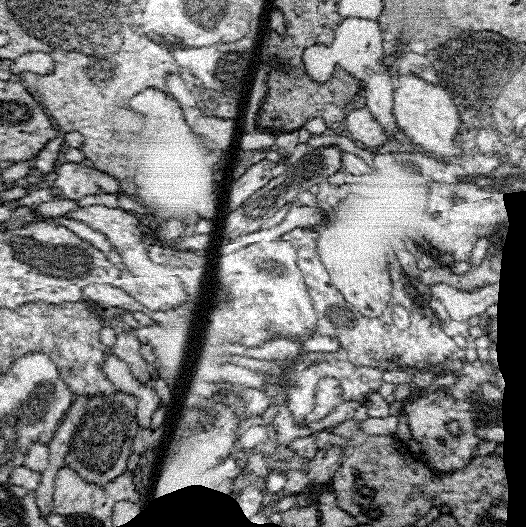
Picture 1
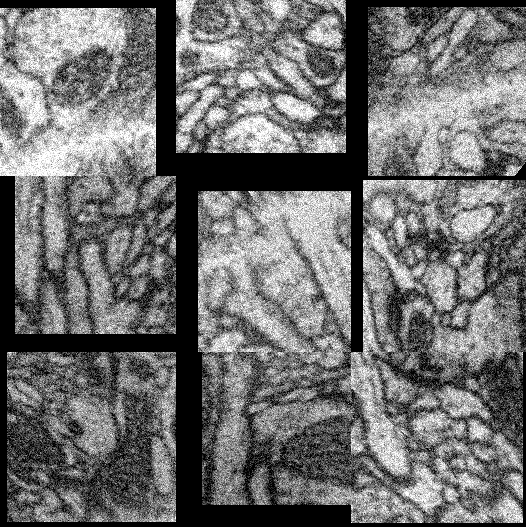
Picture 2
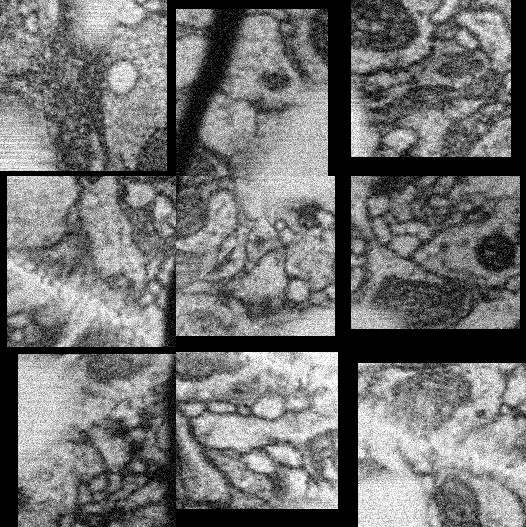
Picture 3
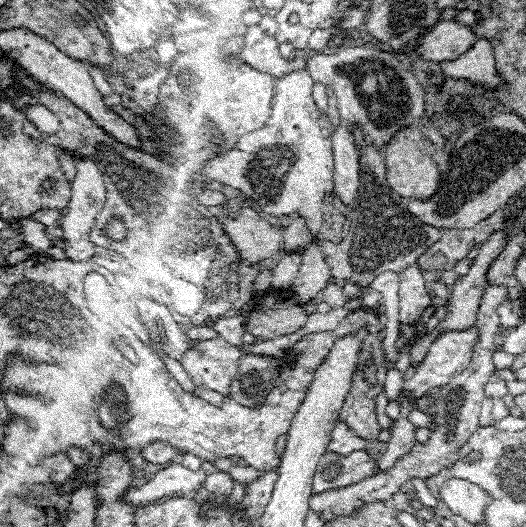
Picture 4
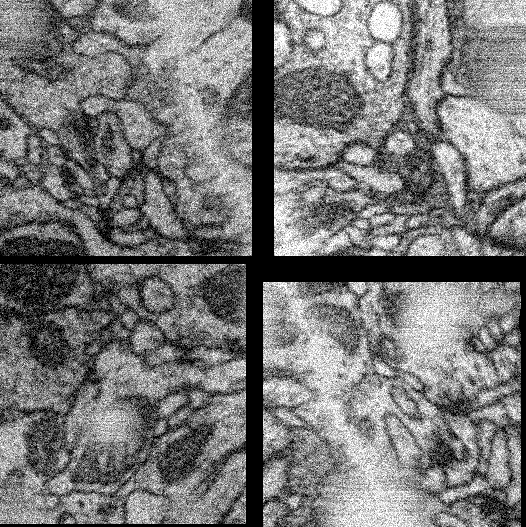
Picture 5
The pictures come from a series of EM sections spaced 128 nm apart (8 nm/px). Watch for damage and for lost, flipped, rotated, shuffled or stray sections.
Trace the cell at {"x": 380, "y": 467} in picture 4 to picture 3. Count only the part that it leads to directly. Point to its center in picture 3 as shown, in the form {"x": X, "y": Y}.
{"x": 30, "y": 213}

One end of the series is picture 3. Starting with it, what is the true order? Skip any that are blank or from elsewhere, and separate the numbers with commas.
3, 5, 1, 4, 2

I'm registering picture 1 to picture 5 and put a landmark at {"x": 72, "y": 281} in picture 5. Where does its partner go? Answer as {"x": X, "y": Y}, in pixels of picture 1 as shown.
{"x": 104, "y": 267}

